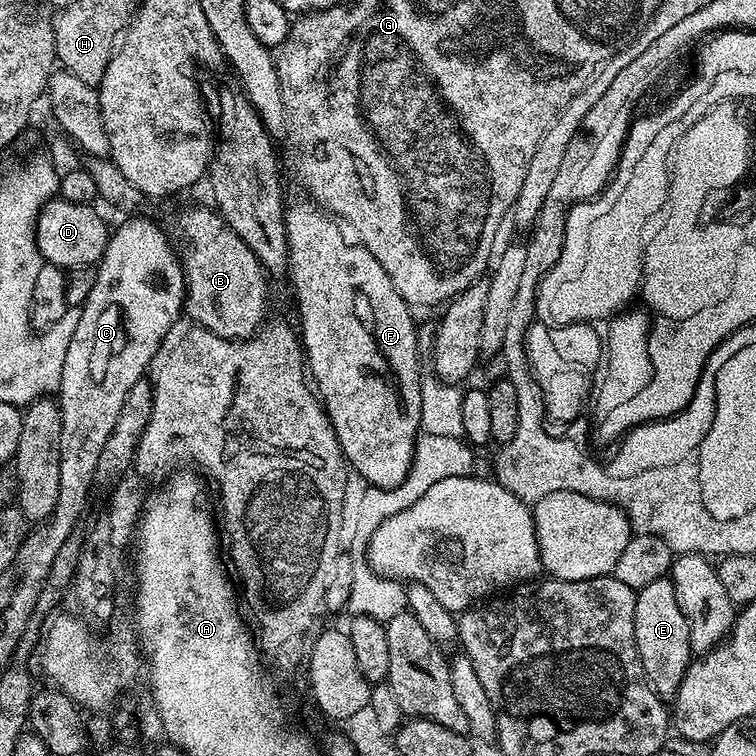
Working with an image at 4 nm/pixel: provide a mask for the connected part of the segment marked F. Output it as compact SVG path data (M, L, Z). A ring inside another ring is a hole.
M303 199L285 207L284 225L288 235L288 272L300 307L298 335L304 346L306 368L351 471L355 475L357 472L365 485L393 488L406 478L422 432L420 344L416 341L413 309L398 294L390 274L382 270L382 262L363 244L351 244L344 237L345 229L319 204Z

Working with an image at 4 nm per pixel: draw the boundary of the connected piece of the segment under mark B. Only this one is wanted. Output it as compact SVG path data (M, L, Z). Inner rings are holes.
M192 208L189 212L182 213L176 220L176 228L184 239L182 263L186 285L186 316L192 319L193 325L218 334L223 340L231 342L251 340L266 320L264 311L268 308L269 277L258 262L258 258L250 250L250 246L242 242L240 235L224 221L219 211L209 208Z

